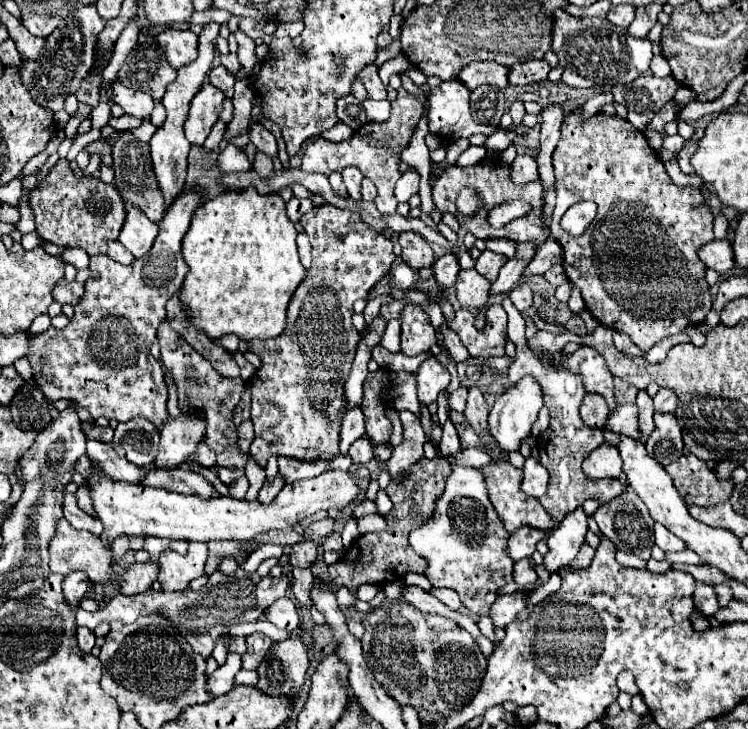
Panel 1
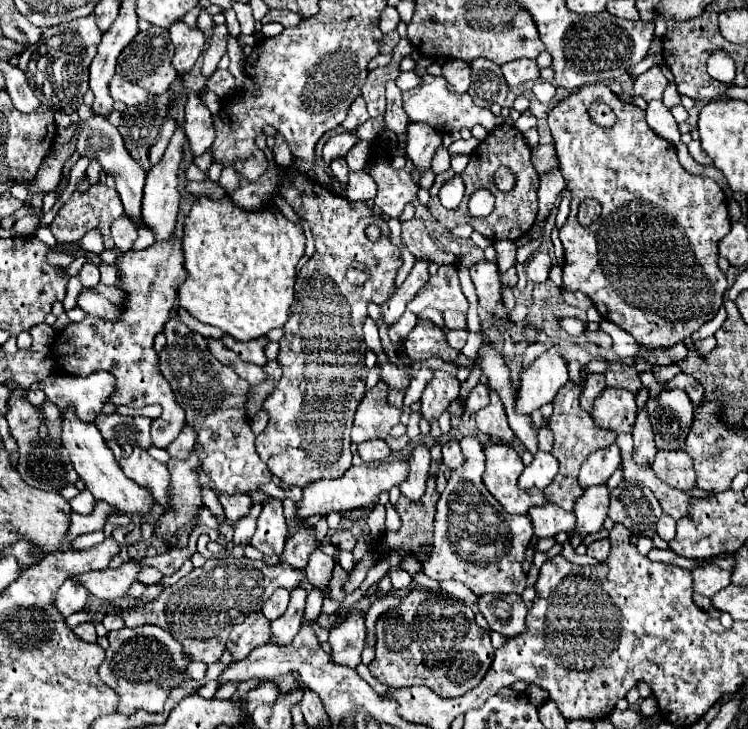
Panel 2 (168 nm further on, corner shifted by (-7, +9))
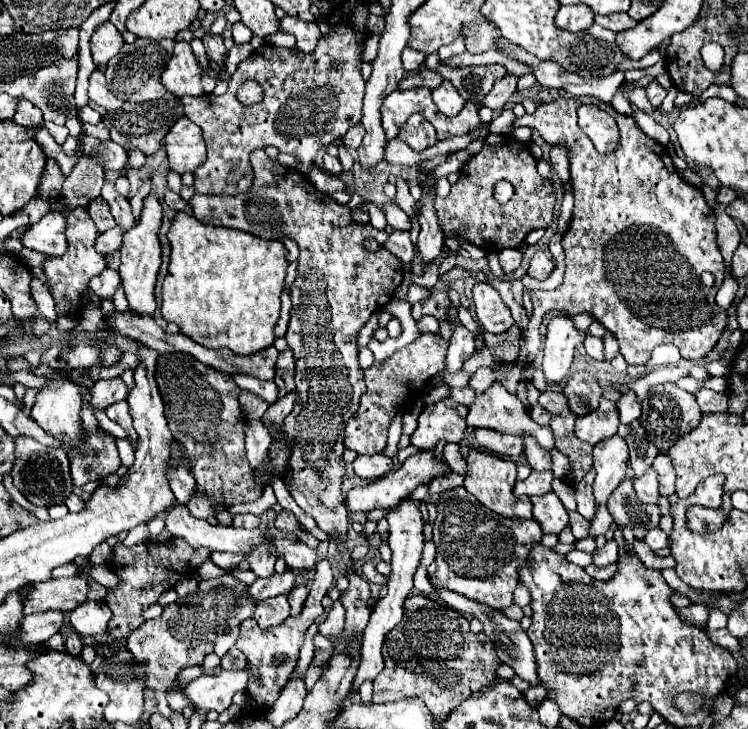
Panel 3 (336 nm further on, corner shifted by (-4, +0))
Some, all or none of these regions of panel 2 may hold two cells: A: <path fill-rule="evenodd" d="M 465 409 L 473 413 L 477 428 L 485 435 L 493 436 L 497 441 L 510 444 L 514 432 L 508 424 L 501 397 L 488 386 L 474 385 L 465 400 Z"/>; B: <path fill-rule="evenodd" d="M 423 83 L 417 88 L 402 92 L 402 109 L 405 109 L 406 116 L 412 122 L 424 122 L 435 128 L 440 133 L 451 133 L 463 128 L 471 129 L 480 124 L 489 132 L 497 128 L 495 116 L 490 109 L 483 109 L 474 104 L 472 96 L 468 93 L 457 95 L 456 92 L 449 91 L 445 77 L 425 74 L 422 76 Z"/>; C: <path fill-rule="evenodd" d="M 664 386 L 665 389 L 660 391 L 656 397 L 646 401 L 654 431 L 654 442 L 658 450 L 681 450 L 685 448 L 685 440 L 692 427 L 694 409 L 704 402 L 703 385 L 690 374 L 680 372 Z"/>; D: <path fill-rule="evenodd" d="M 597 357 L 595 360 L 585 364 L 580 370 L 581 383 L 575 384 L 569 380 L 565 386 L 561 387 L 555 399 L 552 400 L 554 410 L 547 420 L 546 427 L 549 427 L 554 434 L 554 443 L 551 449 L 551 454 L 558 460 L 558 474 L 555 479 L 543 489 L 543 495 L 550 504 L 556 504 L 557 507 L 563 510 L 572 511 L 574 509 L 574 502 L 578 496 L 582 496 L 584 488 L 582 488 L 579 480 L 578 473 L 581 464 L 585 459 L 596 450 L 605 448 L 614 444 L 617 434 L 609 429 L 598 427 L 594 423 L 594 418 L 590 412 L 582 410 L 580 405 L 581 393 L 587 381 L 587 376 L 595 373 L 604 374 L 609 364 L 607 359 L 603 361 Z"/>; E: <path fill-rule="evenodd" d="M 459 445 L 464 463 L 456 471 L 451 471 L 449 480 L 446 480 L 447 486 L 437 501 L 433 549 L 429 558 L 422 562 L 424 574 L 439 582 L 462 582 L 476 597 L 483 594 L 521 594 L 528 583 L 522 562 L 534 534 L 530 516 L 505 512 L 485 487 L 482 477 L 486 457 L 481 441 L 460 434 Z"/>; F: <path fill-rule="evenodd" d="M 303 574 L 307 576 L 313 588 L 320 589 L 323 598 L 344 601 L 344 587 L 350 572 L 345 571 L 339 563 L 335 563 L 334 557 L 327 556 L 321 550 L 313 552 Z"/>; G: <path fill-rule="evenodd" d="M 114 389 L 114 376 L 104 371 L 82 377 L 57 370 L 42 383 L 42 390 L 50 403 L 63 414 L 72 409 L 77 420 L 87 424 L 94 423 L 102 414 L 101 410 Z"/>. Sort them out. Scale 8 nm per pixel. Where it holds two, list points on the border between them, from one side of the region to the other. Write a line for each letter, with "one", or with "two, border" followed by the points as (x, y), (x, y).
A: two, border (490, 389), (488, 392), (488, 402), (474, 414)
B: one
C: two, border (665, 388), (679, 387), (695, 407)
D: one
E: one
F: two, border (336, 563), (329, 580), (330, 597)
G: one

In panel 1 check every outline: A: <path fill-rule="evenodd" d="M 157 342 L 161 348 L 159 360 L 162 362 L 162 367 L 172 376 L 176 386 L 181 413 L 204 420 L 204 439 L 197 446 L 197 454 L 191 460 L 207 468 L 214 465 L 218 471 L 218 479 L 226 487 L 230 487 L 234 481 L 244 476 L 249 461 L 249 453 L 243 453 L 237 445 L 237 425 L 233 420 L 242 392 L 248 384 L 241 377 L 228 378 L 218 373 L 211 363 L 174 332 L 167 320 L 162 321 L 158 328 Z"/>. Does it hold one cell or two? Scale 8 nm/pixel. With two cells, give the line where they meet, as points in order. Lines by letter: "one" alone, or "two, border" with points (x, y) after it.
A: two, border (203, 439), (215, 453), (214, 464)

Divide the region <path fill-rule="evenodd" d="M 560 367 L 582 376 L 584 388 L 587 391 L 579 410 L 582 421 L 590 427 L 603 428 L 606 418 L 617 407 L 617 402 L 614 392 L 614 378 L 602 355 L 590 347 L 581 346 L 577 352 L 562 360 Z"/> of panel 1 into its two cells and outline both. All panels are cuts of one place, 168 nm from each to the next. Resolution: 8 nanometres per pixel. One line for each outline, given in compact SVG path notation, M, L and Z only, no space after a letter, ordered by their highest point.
M581 346L577 352L561 361L560 367L582 376L588 393L598 393L604 397L609 411L617 407L614 392L614 378L600 353L590 347Z
M586 392L580 405L579 414L586 425L593 428L603 428L611 411L609 411L609 406L602 395Z

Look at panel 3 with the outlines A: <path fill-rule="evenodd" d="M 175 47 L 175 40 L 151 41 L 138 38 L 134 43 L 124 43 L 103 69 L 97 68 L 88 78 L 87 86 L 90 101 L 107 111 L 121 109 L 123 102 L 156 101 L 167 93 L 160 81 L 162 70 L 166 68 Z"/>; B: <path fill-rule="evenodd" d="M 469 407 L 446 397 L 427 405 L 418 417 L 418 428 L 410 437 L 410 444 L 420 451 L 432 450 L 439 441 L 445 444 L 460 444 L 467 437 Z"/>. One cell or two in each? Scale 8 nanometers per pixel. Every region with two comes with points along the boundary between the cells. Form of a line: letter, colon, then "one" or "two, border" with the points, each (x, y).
A: two, border (102, 69), (107, 87), (122, 102)
B: one

